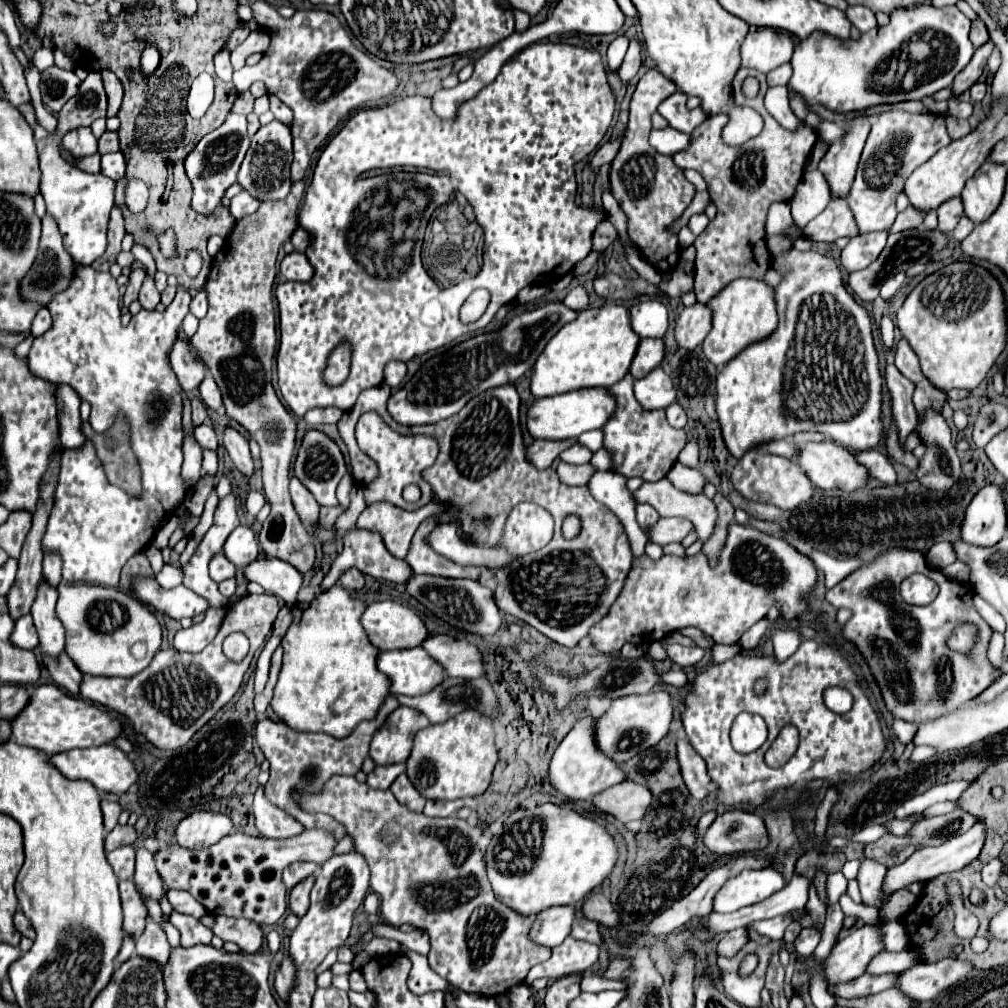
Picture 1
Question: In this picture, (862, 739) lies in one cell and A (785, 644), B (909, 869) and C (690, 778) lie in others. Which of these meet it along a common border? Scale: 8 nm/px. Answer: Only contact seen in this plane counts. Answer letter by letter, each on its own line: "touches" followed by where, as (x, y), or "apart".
A: touches (787, 657)
B: apart
C: touches (698, 754)

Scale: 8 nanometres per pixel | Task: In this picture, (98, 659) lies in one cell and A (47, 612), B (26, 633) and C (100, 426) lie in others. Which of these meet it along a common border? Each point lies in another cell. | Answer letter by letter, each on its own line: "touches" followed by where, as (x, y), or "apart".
A: touches (60, 619)
B: apart
C: touches (90, 583)

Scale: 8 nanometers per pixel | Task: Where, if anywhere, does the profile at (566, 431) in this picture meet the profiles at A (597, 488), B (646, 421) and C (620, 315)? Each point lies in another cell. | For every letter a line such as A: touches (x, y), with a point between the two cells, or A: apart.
A: apart
B: touches (614, 410)
C: touches (571, 391)

